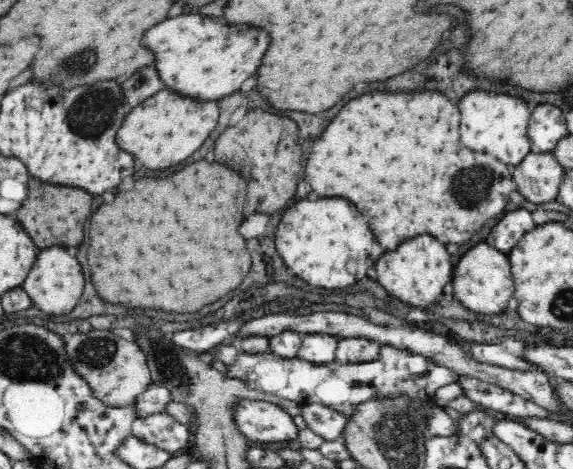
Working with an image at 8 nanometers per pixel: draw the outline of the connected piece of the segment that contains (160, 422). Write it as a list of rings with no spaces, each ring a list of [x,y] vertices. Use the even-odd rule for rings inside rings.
[[[166,413],[138,417],[132,422],[132,434],[169,453],[185,451],[190,440],[190,430]]]

